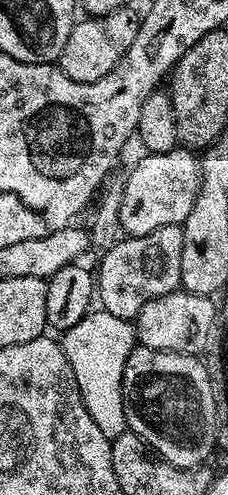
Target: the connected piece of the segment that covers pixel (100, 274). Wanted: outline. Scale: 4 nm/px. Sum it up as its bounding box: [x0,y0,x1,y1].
[95,225,183,321]

